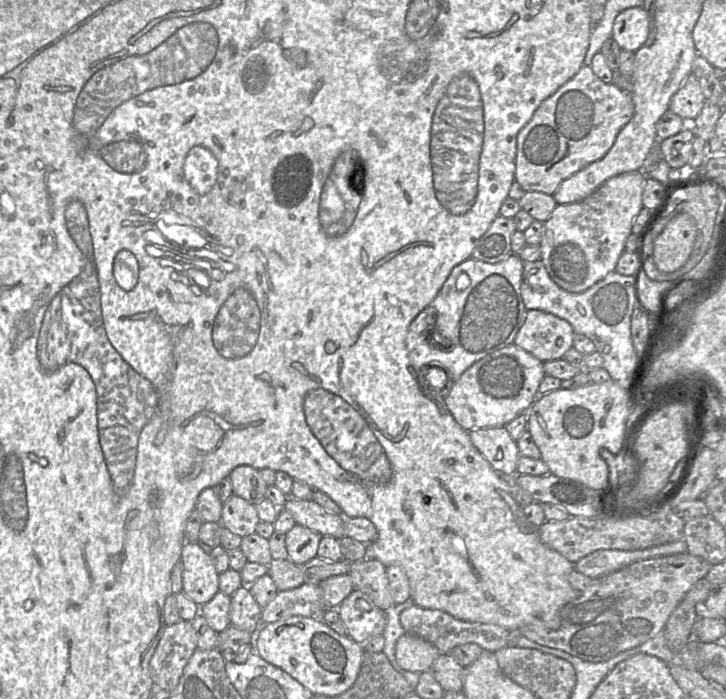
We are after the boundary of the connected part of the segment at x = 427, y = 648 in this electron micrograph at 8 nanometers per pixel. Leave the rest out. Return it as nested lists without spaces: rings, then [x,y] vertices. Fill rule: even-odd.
[[[404,633],[396,642],[396,660],[407,671],[421,674],[430,670],[440,654],[434,644],[415,634]]]

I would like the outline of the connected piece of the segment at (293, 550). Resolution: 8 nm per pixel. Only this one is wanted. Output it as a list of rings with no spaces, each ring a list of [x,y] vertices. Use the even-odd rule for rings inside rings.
[[[295,524],[286,533],[288,559],[302,566],[317,556],[322,535],[299,524]]]

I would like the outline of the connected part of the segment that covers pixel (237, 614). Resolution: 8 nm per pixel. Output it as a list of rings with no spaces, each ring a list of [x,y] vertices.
[[[242,585],[231,596],[230,623],[240,630],[257,633],[262,625],[262,609],[252,595],[249,586]]]

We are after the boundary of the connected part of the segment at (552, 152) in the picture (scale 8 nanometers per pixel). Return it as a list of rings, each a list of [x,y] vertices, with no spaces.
[[[583,65],[570,80],[540,104],[531,120],[519,131],[515,180],[526,192],[537,191],[553,195],[564,180],[607,154],[618,133],[633,114],[634,103],[629,92],[613,83],[603,82],[591,66]]]

